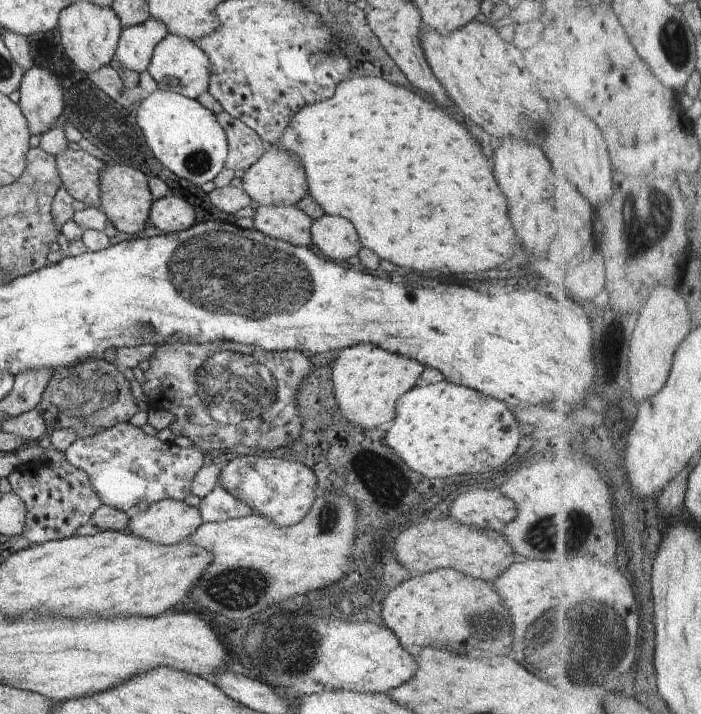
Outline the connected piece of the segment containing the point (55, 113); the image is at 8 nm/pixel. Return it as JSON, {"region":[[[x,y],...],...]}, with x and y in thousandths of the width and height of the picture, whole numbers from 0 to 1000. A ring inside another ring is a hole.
{"region":[[[60,91],[36,98],[26,146],[37,164],[43,188],[68,185],[93,151],[88,111]]]}

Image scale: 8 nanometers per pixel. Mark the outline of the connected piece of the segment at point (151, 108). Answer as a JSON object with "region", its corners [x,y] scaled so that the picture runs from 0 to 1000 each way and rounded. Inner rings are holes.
{"region":[[[225,125],[203,140],[188,167],[201,179],[220,218],[254,249],[290,262],[317,241],[327,211],[322,186],[310,161],[281,139]]]}

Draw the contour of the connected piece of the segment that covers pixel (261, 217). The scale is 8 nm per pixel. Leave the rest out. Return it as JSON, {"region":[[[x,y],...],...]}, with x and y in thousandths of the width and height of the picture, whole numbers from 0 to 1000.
{"region":[[[374,289],[361,303],[362,321],[391,335],[402,335],[419,345],[445,340],[444,308],[439,300],[419,289]]]}

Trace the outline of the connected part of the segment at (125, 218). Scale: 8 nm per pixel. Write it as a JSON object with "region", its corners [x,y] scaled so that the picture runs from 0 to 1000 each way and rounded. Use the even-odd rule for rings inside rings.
{"region":[[[154,225],[143,241],[143,286],[153,307],[173,325],[197,328],[213,312],[214,296],[220,283],[213,265],[211,246],[188,231]]]}

